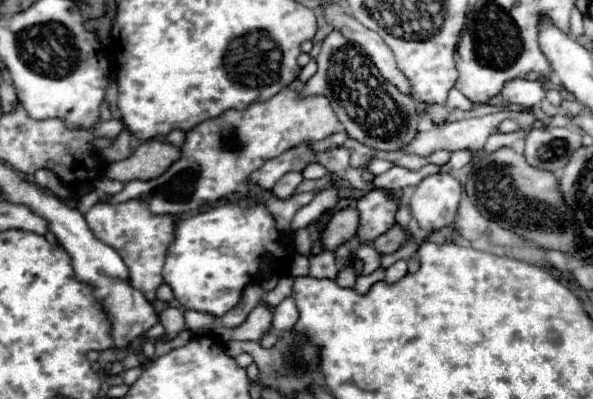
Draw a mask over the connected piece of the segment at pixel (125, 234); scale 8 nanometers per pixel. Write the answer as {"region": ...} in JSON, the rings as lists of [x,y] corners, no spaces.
{"region":[[[131,200],[117,206],[107,204],[107,202],[97,202],[85,214],[85,220],[91,232],[95,234],[95,238],[99,238],[101,242],[109,244],[111,248],[119,252],[119,256],[129,268],[131,286],[145,292],[149,300],[155,300],[155,290],[163,282],[161,268],[165,262],[165,252],[173,238],[173,226],[175,226],[173,216],[155,216],[147,210],[143,202]]]}

